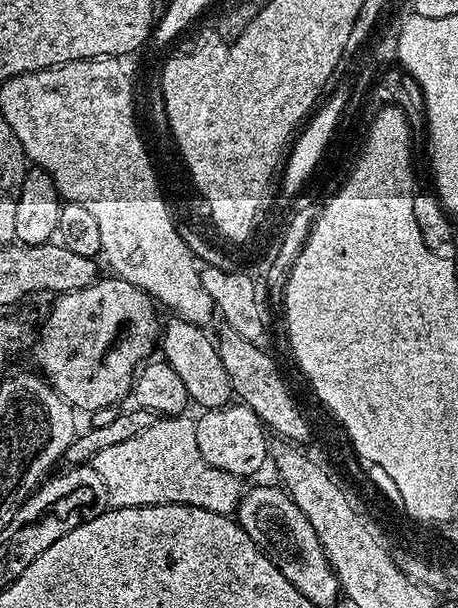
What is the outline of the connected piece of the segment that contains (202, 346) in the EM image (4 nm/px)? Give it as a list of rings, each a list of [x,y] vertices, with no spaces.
[[[180,317],[170,318],[170,323],[164,324],[159,335],[159,349],[162,350],[164,362],[179,373],[183,380],[190,400],[198,403],[198,408],[212,409],[214,407],[227,407],[234,402],[235,396],[231,377],[227,377],[227,369],[223,366],[223,357],[219,357],[214,336],[204,327],[196,327],[191,321]]]

